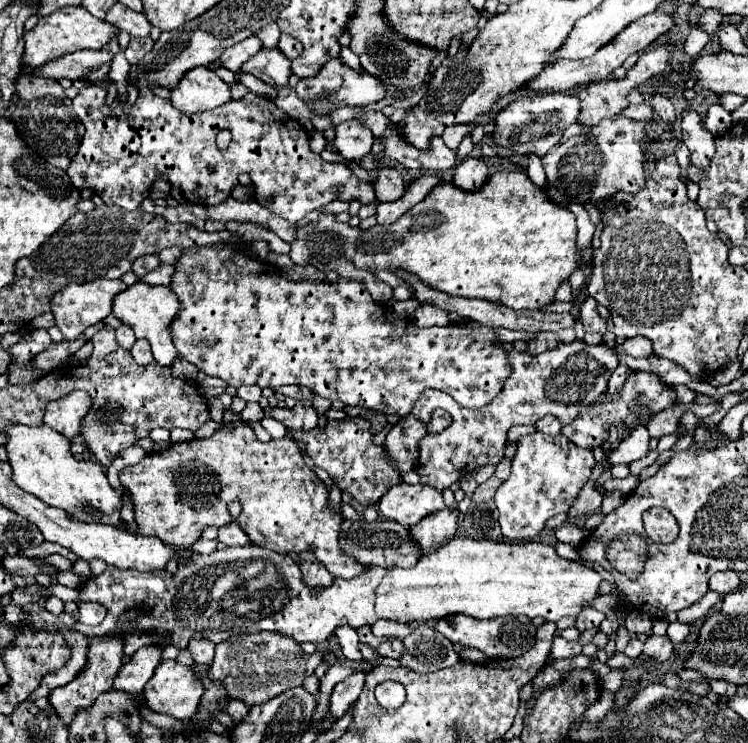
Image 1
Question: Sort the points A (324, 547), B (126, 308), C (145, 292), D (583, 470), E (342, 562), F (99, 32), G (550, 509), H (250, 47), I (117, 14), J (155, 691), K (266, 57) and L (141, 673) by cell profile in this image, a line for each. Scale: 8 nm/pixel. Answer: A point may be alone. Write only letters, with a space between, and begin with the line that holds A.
A E
B C
D G
F
H
I
J
K
L

